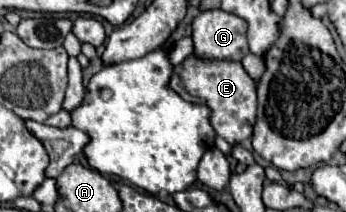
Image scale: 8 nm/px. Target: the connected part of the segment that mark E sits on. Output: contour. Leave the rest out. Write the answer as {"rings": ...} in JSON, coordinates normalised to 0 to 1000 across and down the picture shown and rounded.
{"rings":[[[546,259],[523,307],[506,316],[494,363],[494,410],[546,486],[564,486],[564,458],[592,486],[616,542],[610,590],[621,627],[662,675],[697,675],[702,656],[731,637],[737,524],[743,524],[743,448],[737,382],[702,325],[691,288],[656,278],[581,278],[569,259]]]}

